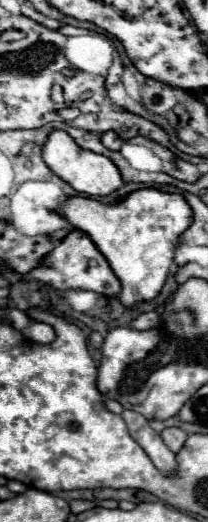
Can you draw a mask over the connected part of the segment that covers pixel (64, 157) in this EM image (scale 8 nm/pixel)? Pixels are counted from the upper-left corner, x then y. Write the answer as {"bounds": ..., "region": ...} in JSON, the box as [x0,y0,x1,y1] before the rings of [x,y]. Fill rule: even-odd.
{"bounds":[43,131,123,197],"region":[[[53,131],[49,135],[49,141],[43,145],[43,159],[47,167],[59,175],[65,183],[69,183],[77,193],[89,195],[89,197],[107,197],[107,193],[113,193],[123,187],[123,179],[119,169],[111,163],[111,159],[97,155],[93,151],[85,151],[73,143],[73,139],[63,131]]]}

